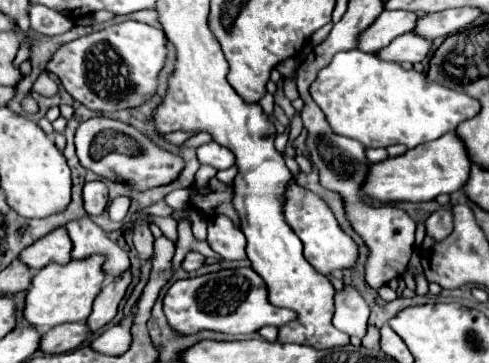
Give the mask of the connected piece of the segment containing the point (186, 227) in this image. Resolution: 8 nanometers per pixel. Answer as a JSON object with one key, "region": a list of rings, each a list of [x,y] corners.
{"region":[[[182,218],[178,220],[178,242],[176,242],[176,254],[174,254],[174,258],[172,258],[172,266],[174,266],[175,269],[180,268],[184,256],[186,256],[188,252],[198,252],[198,254],[202,254],[202,256],[220,258],[220,256],[216,256],[216,254],[210,250],[210,246],[206,244],[206,240],[196,240],[196,238],[194,238],[190,226],[192,226],[190,222],[182,222]]]}

